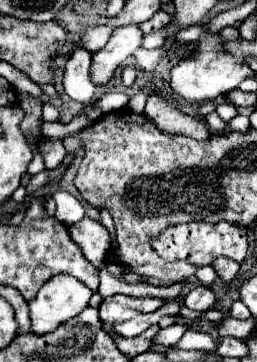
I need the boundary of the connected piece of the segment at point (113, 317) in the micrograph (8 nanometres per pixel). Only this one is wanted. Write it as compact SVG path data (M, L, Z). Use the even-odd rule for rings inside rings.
M110 296L100 304L100 320L104 324L118 324L118 322L126 322L138 314L146 314L146 312L154 312L160 306L168 304L172 300L164 300L164 298L132 298L132 296Z

